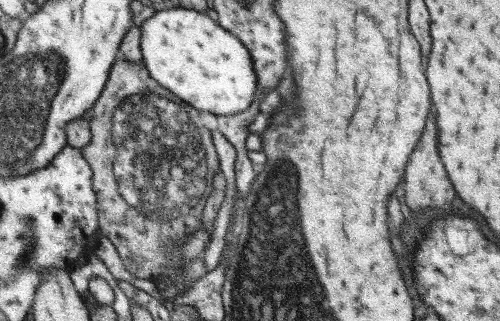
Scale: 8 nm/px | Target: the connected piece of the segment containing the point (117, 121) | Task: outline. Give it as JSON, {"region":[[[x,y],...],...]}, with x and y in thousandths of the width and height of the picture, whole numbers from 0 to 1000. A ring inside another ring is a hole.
{"region":[[[240,174],[222,218],[204,302],[186,333],[182,445],[164,461],[188,533],[196,607],[196,670],[210,741],[222,751],[252,841],[270,866],[312,872],[364,838],[358,798],[342,791],[352,760],[370,760],[408,701],[408,657],[426,601],[422,576],[438,530],[436,492],[406,358],[374,318],[330,277],[290,209]]]}

